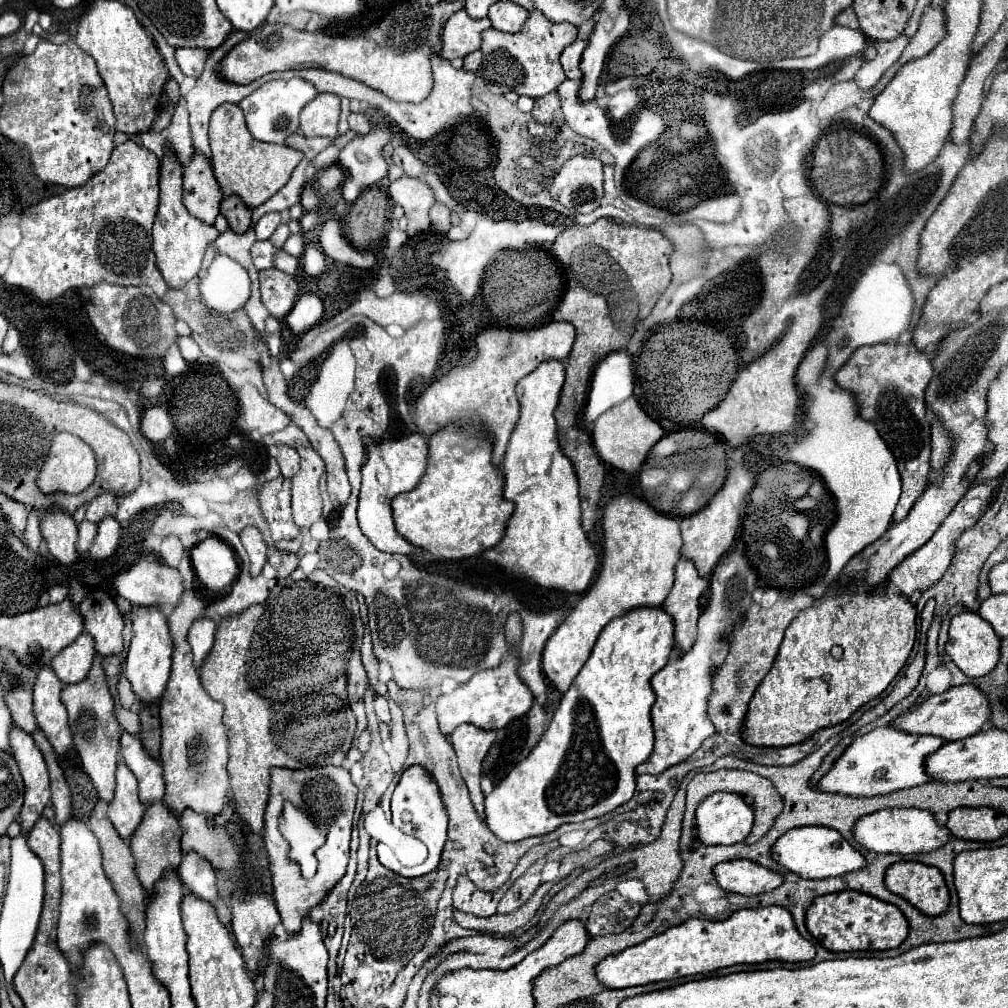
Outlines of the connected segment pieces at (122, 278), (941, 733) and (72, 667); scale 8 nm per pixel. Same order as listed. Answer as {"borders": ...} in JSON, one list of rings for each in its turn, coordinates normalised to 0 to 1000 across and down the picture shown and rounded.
{"borders":[[[[132,140],[112,148],[106,166],[82,186],[39,199],[25,207],[19,221],[23,239],[11,253],[5,279],[29,287],[41,299],[55,297],[68,287],[96,281],[146,283],[162,297],[166,281],[154,265],[150,225],[158,205],[156,156]]],[[[949,680],[949,682],[941,682],[938,688],[924,689],[912,701],[906,701],[902,707],[894,709],[888,717],[884,717],[884,721],[900,727],[930,729],[930,731],[938,731],[939,735],[951,735],[971,727],[975,719],[981,717],[981,713],[983,713],[983,697],[979,688],[975,688],[967,680]]],[[[80,628],[70,640],[53,652],[51,664],[61,674],[61,678],[78,678],[86,672],[94,650],[92,632],[88,632],[88,628]]]]}

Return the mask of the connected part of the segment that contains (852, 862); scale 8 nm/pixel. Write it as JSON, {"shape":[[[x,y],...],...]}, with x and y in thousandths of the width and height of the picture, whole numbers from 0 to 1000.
{"shape":[[[793,820],[793,822],[781,824],[767,838],[767,846],[773,848],[771,854],[779,862],[799,872],[820,872],[828,868],[838,868],[842,864],[850,864],[860,858],[860,852],[856,850],[856,846],[852,846],[840,832],[836,832],[832,824],[822,820]]]}

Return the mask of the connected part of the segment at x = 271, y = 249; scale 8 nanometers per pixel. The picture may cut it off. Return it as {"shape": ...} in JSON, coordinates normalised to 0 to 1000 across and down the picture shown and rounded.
{"shape":[[[253,239],[251,247],[249,247],[253,265],[255,265],[257,269],[271,265],[271,257],[273,257],[273,251],[275,251],[275,249],[277,249],[277,247],[275,247],[269,239]]]}

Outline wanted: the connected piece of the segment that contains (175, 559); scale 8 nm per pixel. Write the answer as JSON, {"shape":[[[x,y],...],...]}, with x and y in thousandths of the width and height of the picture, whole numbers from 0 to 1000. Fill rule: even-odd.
{"shape":[[[170,531],[170,533],[164,533],[164,535],[162,535],[158,551],[160,551],[160,555],[162,555],[164,561],[176,563],[178,557],[180,557],[180,553],[182,553],[182,547],[184,547],[184,545],[182,545],[182,539],[180,539],[174,531]]]}

